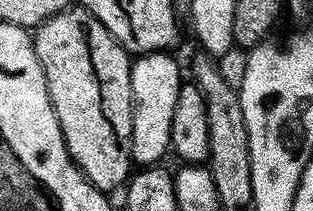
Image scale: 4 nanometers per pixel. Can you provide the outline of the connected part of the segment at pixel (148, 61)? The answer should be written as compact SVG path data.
M151 51L148 55L141 55L132 63L130 81L132 82L132 140L130 153L133 164L140 167L150 167L161 162L164 154L169 154L172 138L170 125L174 122L174 105L178 102L178 89L182 82L180 67L172 60L171 54L163 51Z

